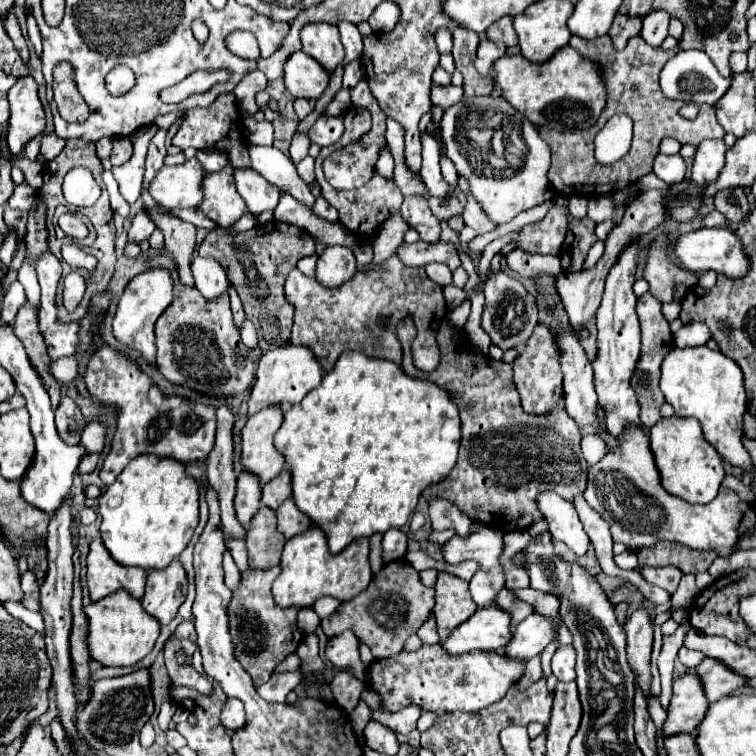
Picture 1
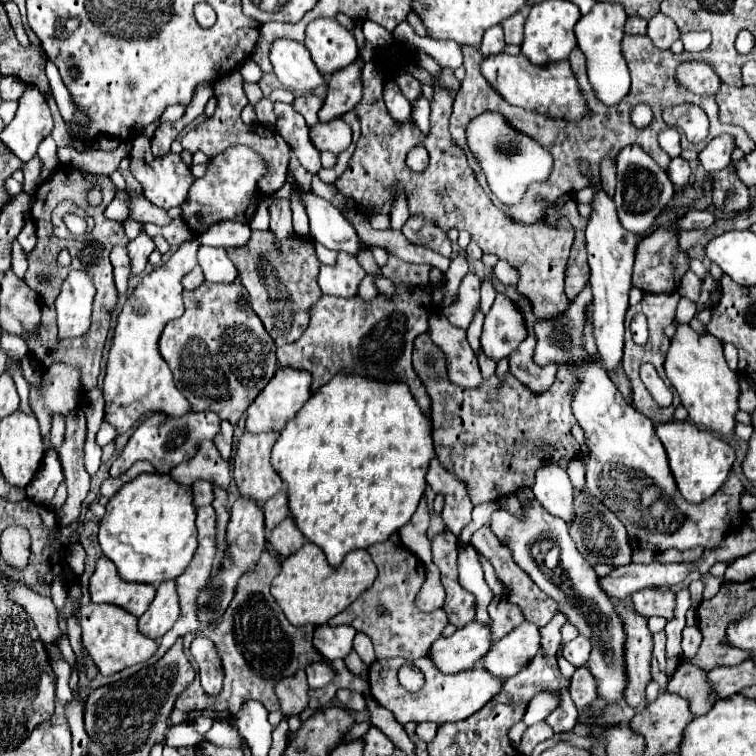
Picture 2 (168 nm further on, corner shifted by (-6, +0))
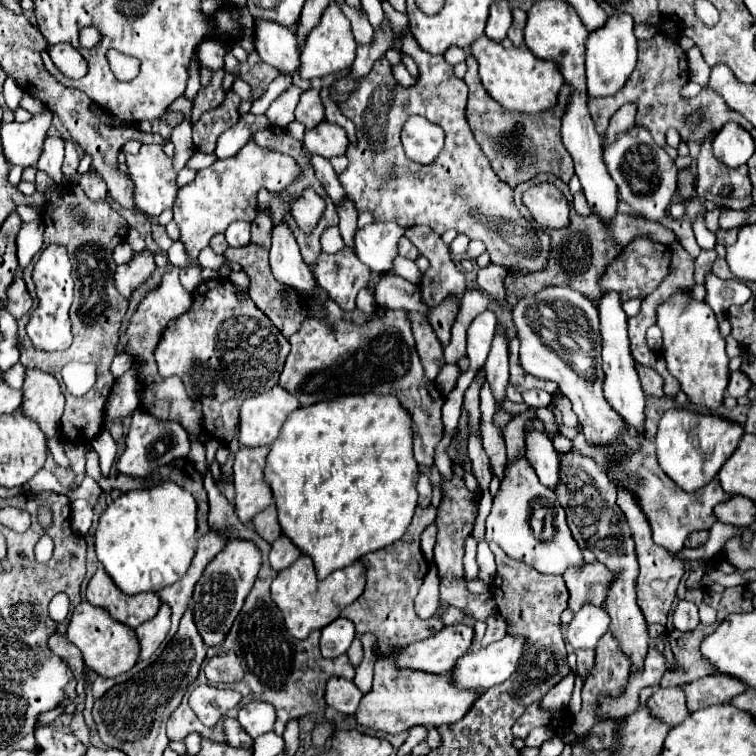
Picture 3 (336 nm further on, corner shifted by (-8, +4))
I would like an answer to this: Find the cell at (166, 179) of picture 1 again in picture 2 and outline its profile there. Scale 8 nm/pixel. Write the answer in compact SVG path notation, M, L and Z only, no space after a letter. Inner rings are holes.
M141 135L137 139L133 139L131 143L131 173L133 177L143 185L143 195L153 201L157 207L163 209L171 209L171 207L179 207L187 201L189 197L189 189L195 183L195 177L191 173L191 167L187 163L183 163L183 159L177 153L169 153L163 159L155 159L151 155L151 147L149 147L149 137Z

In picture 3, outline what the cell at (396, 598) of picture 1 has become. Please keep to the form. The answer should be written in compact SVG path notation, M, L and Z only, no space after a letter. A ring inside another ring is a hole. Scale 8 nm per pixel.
M432 486L432 490L432 505L415 509L413 521L403 539L395 541L395 545L389 545L387 549L379 549L379 553L367 553L367 557L361 557L361 563L367 569L365 591L357 601L347 605L347 609L343 609L341 613L343 617L355 623L359 635L373 633L377 637L379 655L387 653L387 649L395 645L411 645L415 641L423 641L439 633L439 629L443 627L443 623L437 617L431 617L427 621L417 617L415 607L413 607L413 599L421 587L421 579L429 571L427 561L433 560L436 543L437 526L433 521L435 521L435 507L440 505L443 494L437 486Z

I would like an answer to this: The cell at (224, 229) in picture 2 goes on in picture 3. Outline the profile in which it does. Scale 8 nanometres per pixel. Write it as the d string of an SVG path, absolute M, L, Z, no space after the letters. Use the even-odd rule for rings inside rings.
M235 221L233 225L227 227L225 231L227 243L231 247L245 247L251 243L251 223L247 221Z

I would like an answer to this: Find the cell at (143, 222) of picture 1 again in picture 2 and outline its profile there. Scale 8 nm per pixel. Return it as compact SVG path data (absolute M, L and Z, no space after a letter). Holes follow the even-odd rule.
M141 231L139 237L127 245L127 249L129 249L129 257L131 257L131 267L133 267L131 277L135 277L135 275L143 273L143 269L147 265L147 257L155 251L155 243L145 231Z

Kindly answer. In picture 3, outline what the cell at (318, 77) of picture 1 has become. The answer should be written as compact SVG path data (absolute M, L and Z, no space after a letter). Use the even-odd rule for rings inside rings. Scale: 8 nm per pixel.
M255 19L255 51L259 57L279 71L297 73L299 69L299 49L295 41L295 31L283 27L275 21Z

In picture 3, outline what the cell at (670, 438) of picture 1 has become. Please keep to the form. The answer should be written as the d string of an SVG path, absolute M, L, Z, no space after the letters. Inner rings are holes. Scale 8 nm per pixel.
M669 409L659 421L657 431L657 459L673 481L685 491L695 491L699 485L707 485L719 473L721 465L737 449L743 429L731 419L717 415L699 415L687 409Z

